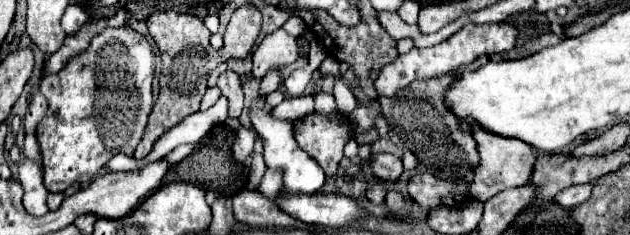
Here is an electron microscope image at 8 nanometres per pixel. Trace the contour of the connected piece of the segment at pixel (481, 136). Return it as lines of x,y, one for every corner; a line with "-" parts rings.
473,128
473,138
477,142
479,156
481,156
479,170
475,170
474,179
468,188
473,199
485,202
491,196
495,196
497,192
501,192
505,188
513,188
513,186
523,186
529,180
531,168
535,162
535,154
529,144
525,144
523,140
517,140
517,138
493,136
493,132
485,132
483,128

